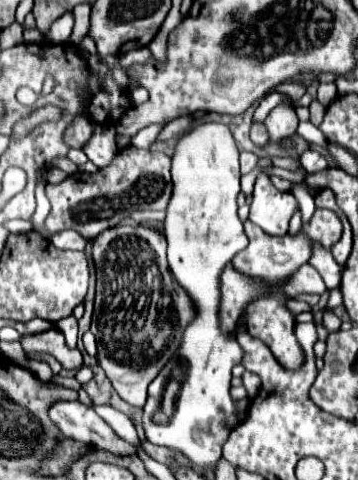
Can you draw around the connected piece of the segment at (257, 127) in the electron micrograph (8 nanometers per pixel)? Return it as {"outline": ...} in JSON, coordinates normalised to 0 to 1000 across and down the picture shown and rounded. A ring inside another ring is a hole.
{"outline":[[[709,252],[704,256],[704,265],[698,265],[698,290],[721,306],[737,306],[749,298],[749,273],[743,273],[743,265],[737,265],[732,252]]]}

